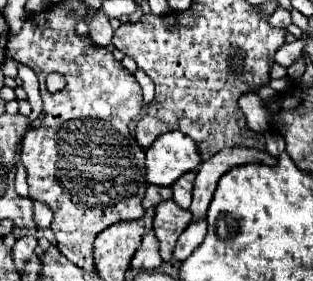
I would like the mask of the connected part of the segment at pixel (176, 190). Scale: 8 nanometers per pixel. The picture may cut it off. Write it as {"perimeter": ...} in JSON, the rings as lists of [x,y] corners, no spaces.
{"perimeter":[[[191,170],[191,172],[183,174],[183,178],[179,178],[179,180],[171,186],[171,190],[173,190],[173,200],[175,200],[175,204],[179,204],[181,208],[189,208],[189,204],[191,204],[191,190],[193,190],[193,180],[195,180],[195,176],[197,176],[197,172]]]}

